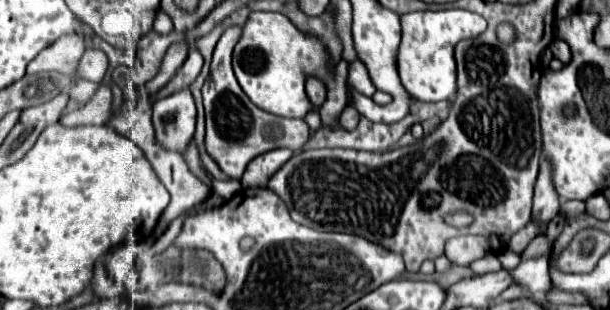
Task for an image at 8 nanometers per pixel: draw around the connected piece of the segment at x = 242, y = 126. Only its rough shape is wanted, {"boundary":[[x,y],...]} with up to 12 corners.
{"boundary":[[241,25],[225,29],[203,85],[205,147],[231,179],[311,129],[255,107],[231,69]]}

